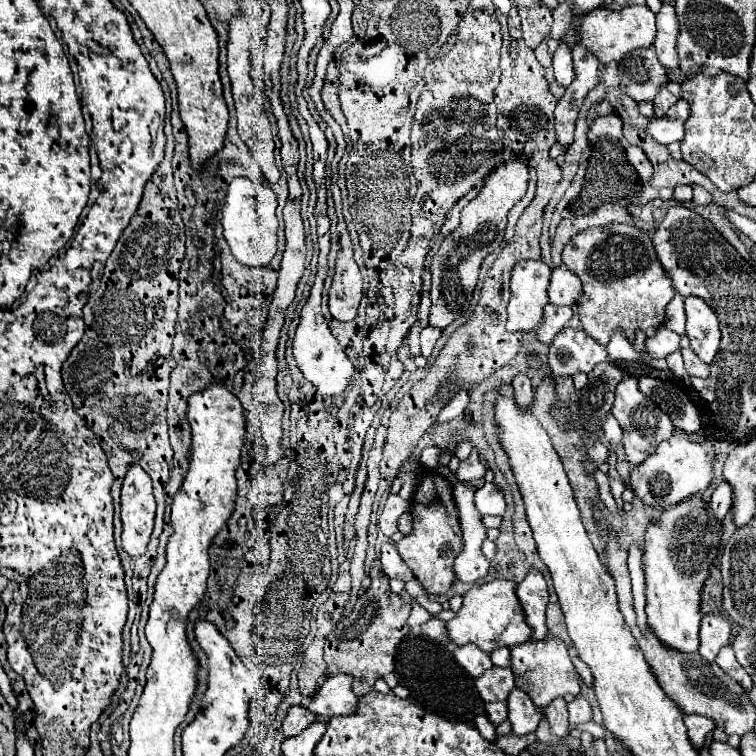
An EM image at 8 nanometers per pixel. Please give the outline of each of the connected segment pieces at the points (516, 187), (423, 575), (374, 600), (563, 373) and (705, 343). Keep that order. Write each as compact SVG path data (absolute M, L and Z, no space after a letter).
M514 157L498 165L482 185L482 191L462 209L460 225L442 241L438 253L430 263L432 287L430 287L430 325L448 327L470 305L472 291L478 279L482 261L496 249L504 237L506 213L524 197L528 185L528 163L524 157Z
M426 473L412 497L412 511L414 511L414 531L396 543L398 553L414 571L416 579L428 593L444 595L454 581L452 561L456 559L456 553L460 553L462 545L462 529L450 483L438 473Z
M374 559L374 563L370 565L368 577L370 577L370 587L364 591L364 595L358 597L354 611L348 617L340 619L336 629L332 629L324 641L324 659L328 675L338 675L338 673L352 675L354 677L352 691L358 697L370 693L374 689L376 679L394 671L394 651L396 645L402 641L402 637L410 631L406 619L412 609L408 601L404 601L398 593L392 593L388 577L384 575L382 563L378 559Z
M562 329L548 351L548 367L556 377L572 377L574 373L590 373L594 365L608 359L606 347L582 329Z
M686 297L686 335L694 353L704 361L712 363L720 347L720 321L716 313L700 297Z

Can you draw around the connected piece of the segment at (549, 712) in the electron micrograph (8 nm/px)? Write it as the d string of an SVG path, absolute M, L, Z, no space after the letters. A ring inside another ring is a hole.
M556 697L550 705L544 707L544 715L548 717L550 723L550 731L552 735L564 739L570 733L570 725L568 725L568 711L566 711L566 701L562 697Z

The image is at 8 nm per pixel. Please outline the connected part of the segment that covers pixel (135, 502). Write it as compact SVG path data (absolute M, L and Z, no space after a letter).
M132 465L124 477L120 493L122 517L122 549L138 557L146 551L156 513L156 499L152 495L152 479L140 465Z

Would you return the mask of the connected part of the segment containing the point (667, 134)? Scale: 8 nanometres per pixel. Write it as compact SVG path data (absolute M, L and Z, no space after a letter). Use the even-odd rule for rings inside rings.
M678 99L678 103L672 105L664 117L660 117L660 119L652 117L648 121L646 133L660 145L680 141L680 137L684 137L686 119L688 119L688 103L684 99Z

